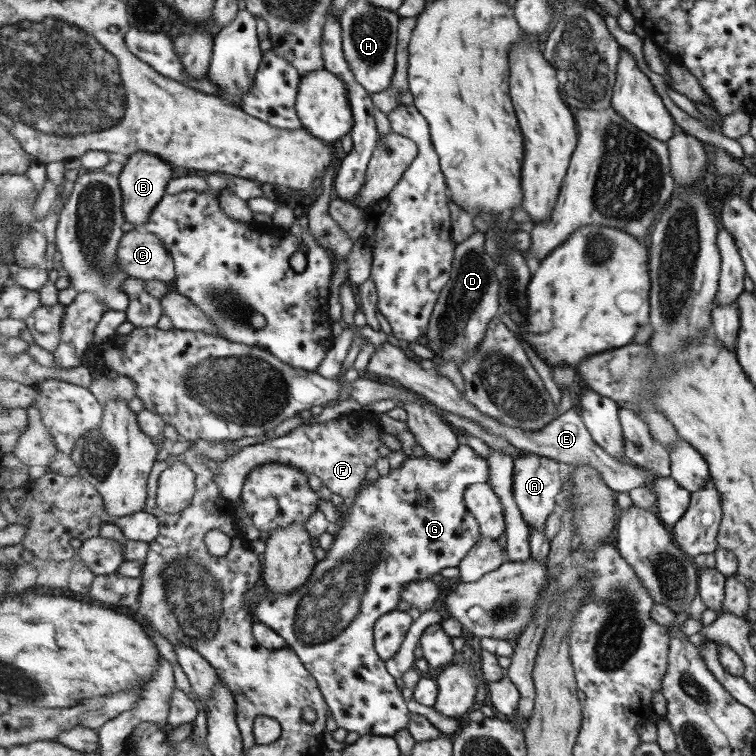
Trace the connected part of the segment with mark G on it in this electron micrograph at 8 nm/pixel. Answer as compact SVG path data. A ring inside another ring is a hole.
M462 443L460 447L453 453L449 460L437 460L425 453L423 457L407 458L401 468L393 468L389 476L380 476L374 483L365 483L361 486L360 493L354 504L346 504L346 513L342 514L340 530L334 539L334 543L329 551L321 560L317 561L314 573L311 574L309 582L303 584L301 588L297 588L295 592L289 594L274 594L268 592L262 596L262 600L255 604L254 619L262 624L269 626L275 630L285 641L289 648L292 649L300 657L303 665L317 679L319 689L324 694L325 700L331 713L333 714L337 726L349 732L357 732L358 734L375 735L375 736L395 736L400 730L409 728L411 724L411 712L407 708L407 702L401 694L401 690L395 684L395 677L389 673L386 662L375 652L375 644L373 644L373 628L375 622L397 608L399 600L401 600L401 591L403 587L407 587L409 583L415 583L418 580L427 580L433 574L439 574L443 568L455 568L460 566L460 562L469 554L469 551L480 541L482 534L480 531L479 521L472 515L467 508L464 499L467 487L472 484L489 483L492 480L490 475L490 464L488 460L475 452L469 445Z

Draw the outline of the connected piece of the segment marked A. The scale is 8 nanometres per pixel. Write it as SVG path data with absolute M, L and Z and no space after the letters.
M522 452L514 464L514 497L520 505L525 522L530 528L544 530L547 519L557 508L557 496L562 494L564 487L559 472L559 460L553 460L549 456L541 456L540 453Z

